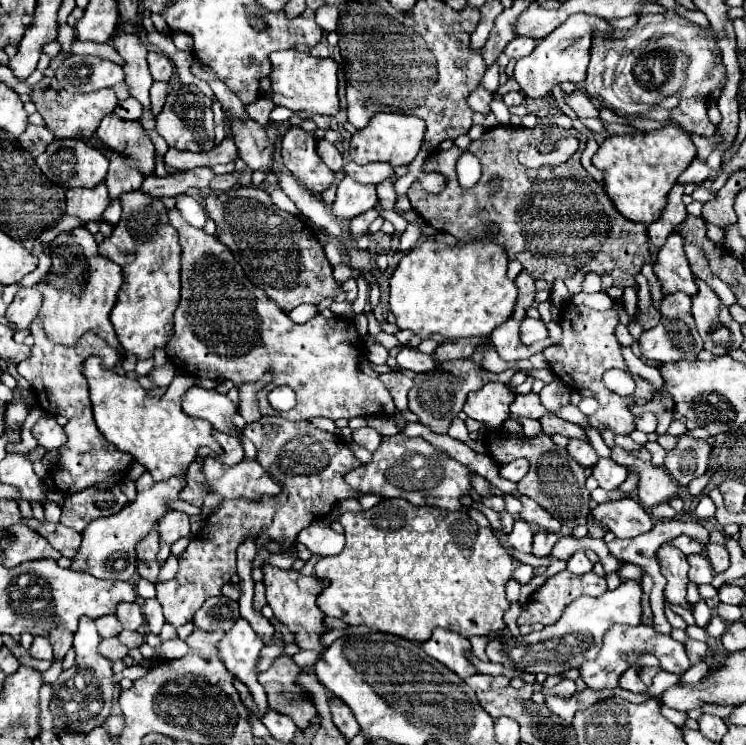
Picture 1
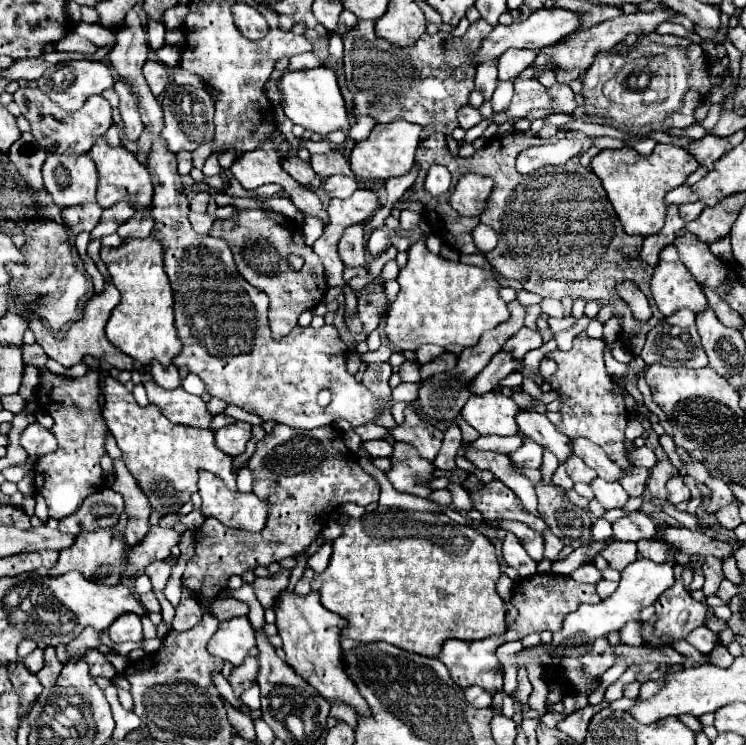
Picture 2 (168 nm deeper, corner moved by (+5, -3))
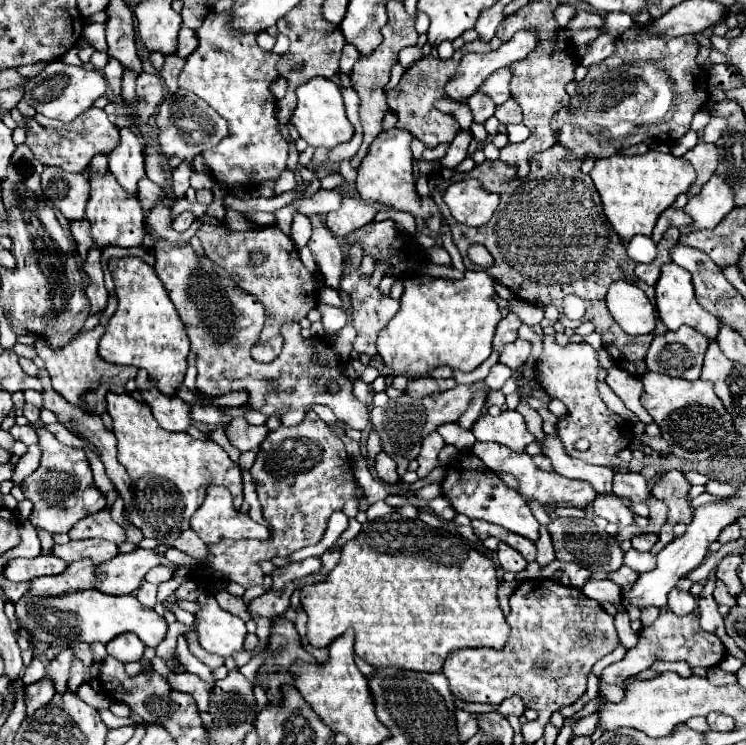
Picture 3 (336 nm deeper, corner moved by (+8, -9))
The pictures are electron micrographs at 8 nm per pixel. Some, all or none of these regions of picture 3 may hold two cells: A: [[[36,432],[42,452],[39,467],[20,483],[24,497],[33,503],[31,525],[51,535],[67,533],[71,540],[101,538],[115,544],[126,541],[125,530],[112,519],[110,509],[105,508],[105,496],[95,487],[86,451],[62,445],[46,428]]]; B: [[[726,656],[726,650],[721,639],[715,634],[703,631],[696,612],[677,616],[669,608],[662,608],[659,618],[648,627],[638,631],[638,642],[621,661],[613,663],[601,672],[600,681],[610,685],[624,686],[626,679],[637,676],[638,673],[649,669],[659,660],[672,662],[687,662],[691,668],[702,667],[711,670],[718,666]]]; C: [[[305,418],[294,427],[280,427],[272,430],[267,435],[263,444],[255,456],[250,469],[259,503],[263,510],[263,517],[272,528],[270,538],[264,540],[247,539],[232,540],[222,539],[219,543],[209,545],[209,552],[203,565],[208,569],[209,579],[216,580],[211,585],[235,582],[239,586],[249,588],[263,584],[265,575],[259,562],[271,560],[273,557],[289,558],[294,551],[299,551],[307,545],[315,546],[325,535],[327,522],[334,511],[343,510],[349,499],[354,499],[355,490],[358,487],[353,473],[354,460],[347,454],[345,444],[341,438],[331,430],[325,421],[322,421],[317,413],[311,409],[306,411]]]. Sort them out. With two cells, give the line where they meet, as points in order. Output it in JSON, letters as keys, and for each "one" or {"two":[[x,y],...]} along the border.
{"A":{"two":[[104,508],[81,518],[68,533]]},"B":"one","C":"one"}

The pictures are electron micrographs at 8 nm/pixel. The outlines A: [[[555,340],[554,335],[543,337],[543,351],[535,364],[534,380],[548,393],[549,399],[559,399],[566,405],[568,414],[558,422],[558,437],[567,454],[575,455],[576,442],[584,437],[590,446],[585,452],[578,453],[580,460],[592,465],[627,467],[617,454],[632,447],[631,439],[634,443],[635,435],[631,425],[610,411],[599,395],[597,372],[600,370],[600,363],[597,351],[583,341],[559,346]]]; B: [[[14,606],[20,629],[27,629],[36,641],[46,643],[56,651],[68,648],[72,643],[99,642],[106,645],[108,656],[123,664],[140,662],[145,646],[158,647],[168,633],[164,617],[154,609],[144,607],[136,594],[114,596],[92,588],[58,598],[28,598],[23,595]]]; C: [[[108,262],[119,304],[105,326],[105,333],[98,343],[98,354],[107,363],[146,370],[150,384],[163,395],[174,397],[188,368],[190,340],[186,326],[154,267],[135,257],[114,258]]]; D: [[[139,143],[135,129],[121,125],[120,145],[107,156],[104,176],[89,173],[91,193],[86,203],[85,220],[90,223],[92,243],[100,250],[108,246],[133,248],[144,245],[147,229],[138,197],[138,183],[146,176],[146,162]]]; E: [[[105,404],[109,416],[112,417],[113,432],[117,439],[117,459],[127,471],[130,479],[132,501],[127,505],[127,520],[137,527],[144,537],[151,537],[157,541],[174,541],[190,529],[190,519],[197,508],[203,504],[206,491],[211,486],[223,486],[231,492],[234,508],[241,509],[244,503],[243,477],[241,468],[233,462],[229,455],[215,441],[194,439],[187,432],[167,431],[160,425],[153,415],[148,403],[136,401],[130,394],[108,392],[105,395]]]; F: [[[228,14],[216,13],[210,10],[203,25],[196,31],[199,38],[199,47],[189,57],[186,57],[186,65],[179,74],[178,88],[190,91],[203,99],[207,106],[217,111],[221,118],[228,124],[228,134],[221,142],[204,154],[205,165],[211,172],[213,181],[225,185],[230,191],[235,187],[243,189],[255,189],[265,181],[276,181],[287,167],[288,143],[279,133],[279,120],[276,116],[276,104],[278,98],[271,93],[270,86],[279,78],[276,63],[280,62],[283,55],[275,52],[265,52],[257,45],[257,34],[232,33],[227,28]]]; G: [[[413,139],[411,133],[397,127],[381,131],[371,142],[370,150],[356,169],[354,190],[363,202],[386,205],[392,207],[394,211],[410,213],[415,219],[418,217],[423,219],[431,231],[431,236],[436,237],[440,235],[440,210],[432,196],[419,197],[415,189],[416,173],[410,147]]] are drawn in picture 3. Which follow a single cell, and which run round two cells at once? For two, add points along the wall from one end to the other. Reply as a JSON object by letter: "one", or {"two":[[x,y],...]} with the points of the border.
{"A":"one","B":{"two":[[106,645],[118,634],[132,633],[144,646]]},"C":"one","D":{"two":[[107,170],[124,190],[137,196]]},"E":"one","F":"one","G":"one"}

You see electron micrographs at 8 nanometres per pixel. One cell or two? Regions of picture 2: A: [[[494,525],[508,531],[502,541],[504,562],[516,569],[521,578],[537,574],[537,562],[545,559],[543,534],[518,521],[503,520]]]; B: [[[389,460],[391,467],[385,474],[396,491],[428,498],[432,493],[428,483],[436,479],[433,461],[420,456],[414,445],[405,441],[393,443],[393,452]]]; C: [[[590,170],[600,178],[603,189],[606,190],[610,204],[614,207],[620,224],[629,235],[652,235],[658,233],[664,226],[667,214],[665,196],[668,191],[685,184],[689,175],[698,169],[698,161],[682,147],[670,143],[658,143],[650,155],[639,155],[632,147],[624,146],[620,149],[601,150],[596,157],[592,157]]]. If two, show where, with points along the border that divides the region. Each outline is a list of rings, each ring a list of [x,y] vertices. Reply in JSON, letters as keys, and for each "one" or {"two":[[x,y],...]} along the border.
{"A":{"two":[[508,532],[510,531],[518,539],[527,554],[537,561]]},"B":"one","C":"one"}

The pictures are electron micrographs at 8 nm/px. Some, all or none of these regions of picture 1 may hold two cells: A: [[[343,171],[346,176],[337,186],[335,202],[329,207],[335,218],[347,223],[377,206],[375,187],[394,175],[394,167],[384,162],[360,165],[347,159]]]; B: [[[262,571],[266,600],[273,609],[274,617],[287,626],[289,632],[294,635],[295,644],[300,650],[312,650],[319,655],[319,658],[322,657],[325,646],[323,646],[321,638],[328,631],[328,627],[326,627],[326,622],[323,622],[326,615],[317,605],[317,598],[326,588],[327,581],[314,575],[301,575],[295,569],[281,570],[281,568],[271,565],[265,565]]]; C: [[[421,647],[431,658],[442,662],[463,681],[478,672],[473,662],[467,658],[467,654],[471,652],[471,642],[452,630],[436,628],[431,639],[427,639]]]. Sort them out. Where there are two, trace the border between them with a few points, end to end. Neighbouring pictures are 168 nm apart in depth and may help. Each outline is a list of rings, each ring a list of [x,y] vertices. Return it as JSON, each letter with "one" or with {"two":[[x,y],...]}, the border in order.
{"A":{"two":[[346,175],[361,183],[375,185]]},"B":"one","C":"one"}

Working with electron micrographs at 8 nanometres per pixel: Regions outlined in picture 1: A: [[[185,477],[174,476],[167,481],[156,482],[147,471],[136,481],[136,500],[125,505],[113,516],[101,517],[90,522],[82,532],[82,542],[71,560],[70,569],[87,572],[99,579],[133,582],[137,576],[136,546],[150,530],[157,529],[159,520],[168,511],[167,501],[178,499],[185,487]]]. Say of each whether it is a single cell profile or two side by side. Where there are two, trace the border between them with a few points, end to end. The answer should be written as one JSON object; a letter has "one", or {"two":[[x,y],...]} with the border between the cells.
{"A":"one"}

